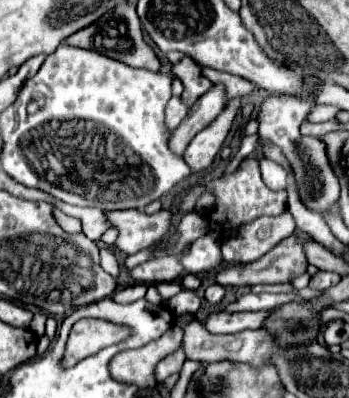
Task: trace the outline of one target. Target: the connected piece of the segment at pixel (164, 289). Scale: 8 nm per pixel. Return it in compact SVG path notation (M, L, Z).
M172 281L172 283L158 283L158 285L154 285L154 287L156 287L156 291L160 293L160 297L166 299L166 301L182 289L182 285L176 283L176 281Z

